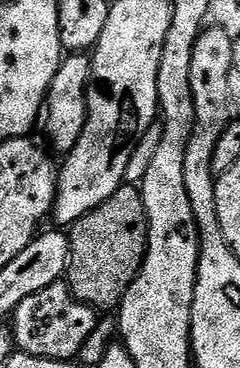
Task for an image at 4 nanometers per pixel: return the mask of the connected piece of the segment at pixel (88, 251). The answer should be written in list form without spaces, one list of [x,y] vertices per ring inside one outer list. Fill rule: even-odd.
[[[131,182],[124,183],[113,198],[70,225],[69,232],[70,260],[65,280],[71,283],[71,295],[96,310],[118,309],[147,256],[147,211],[142,191]]]

